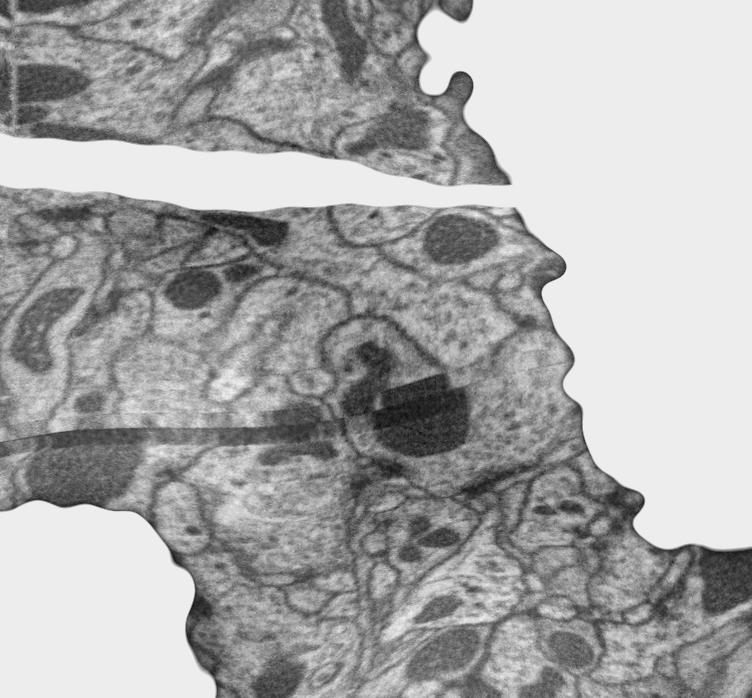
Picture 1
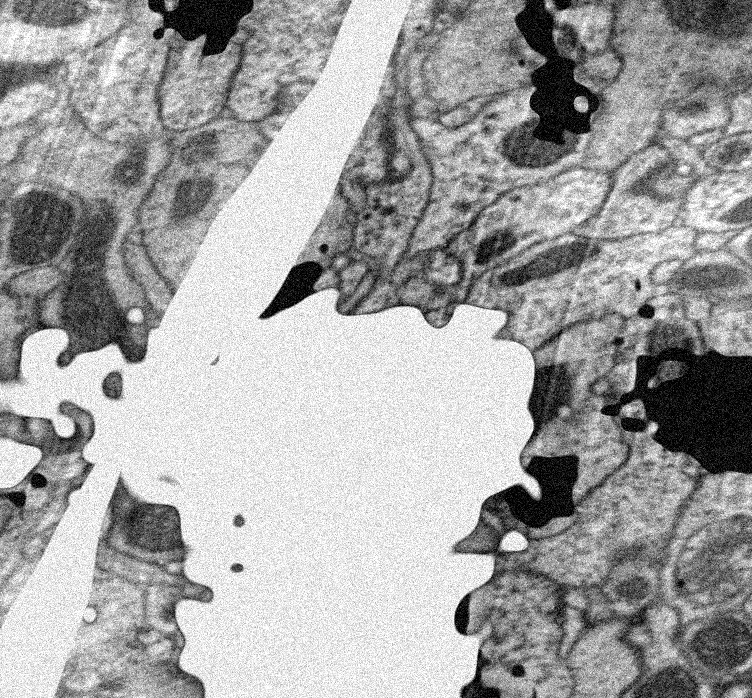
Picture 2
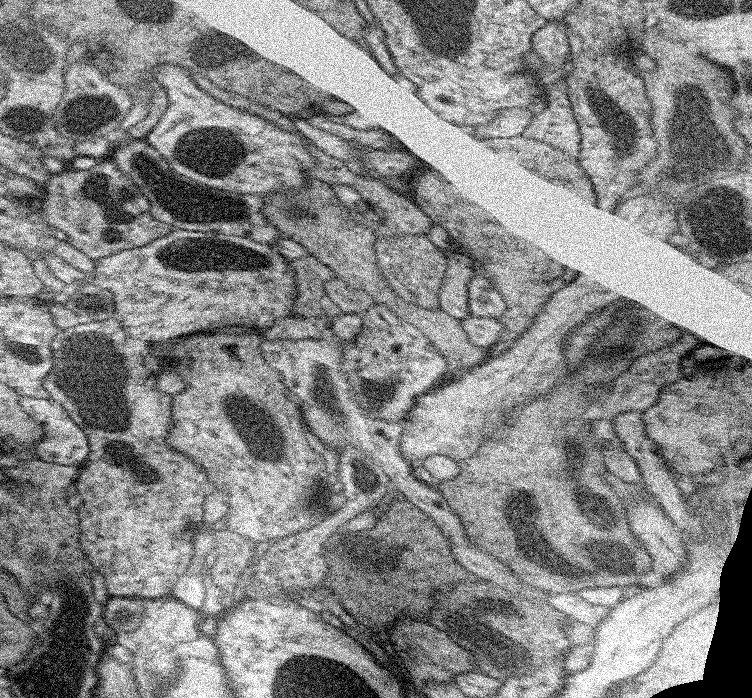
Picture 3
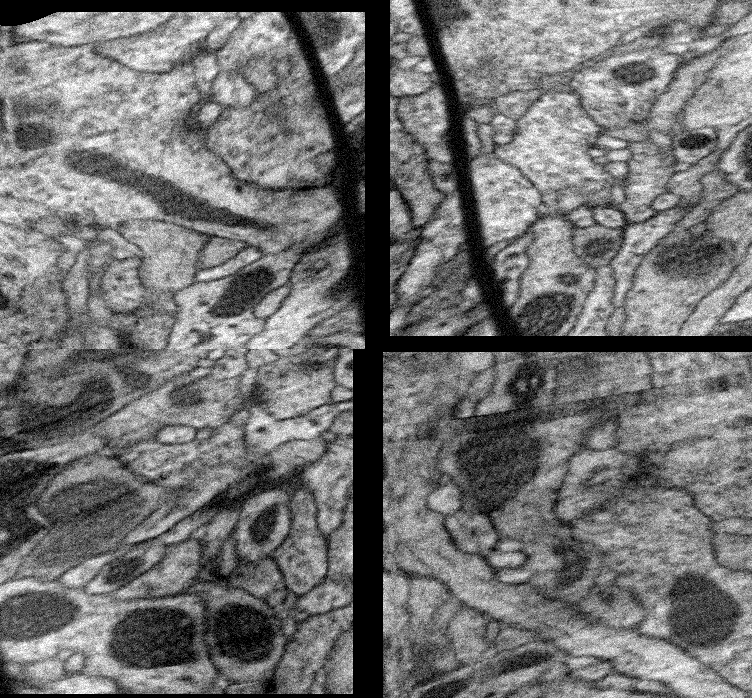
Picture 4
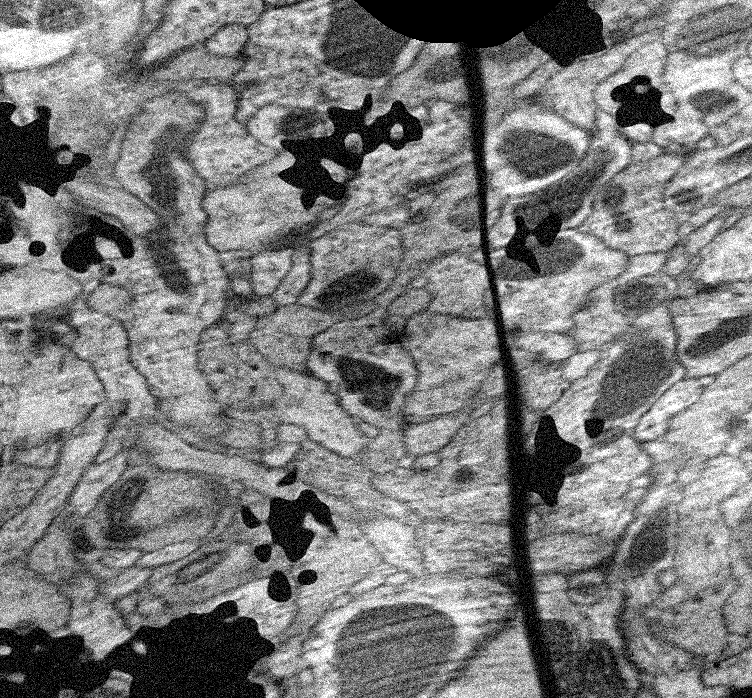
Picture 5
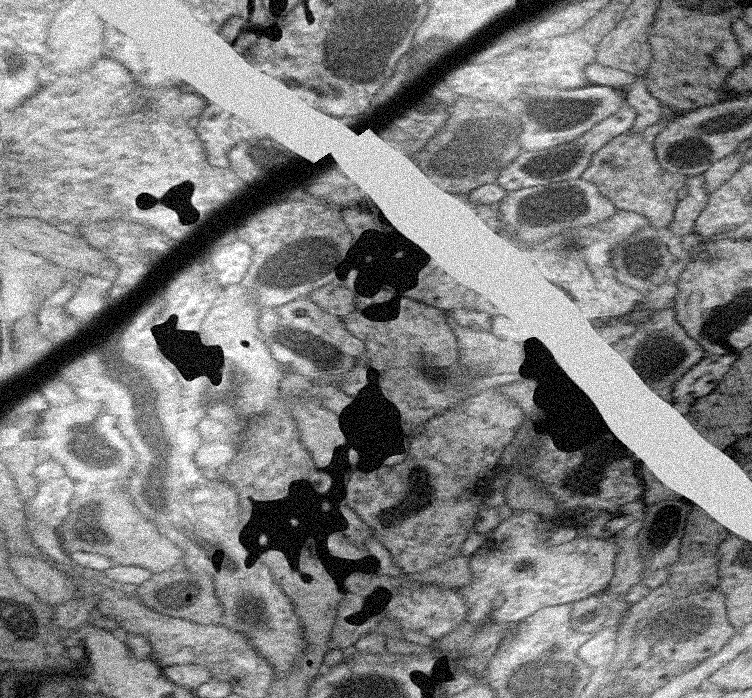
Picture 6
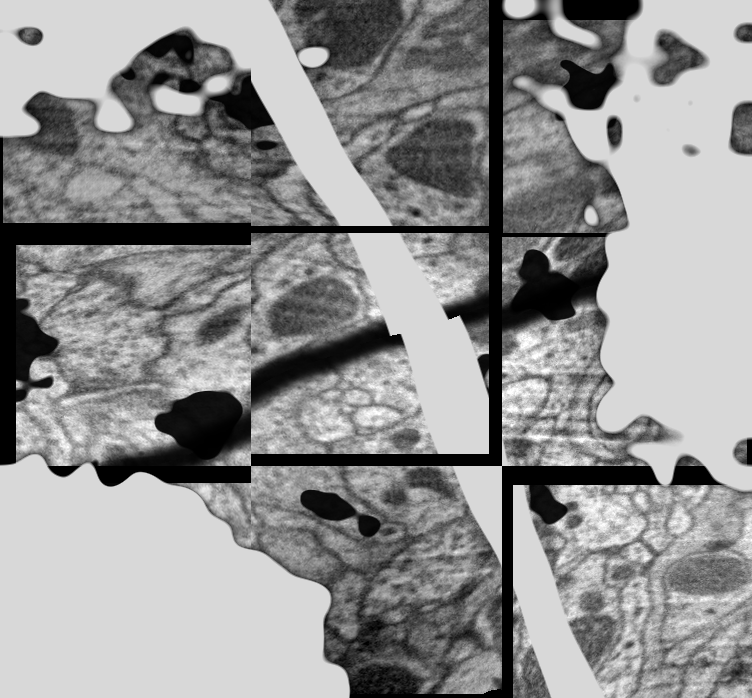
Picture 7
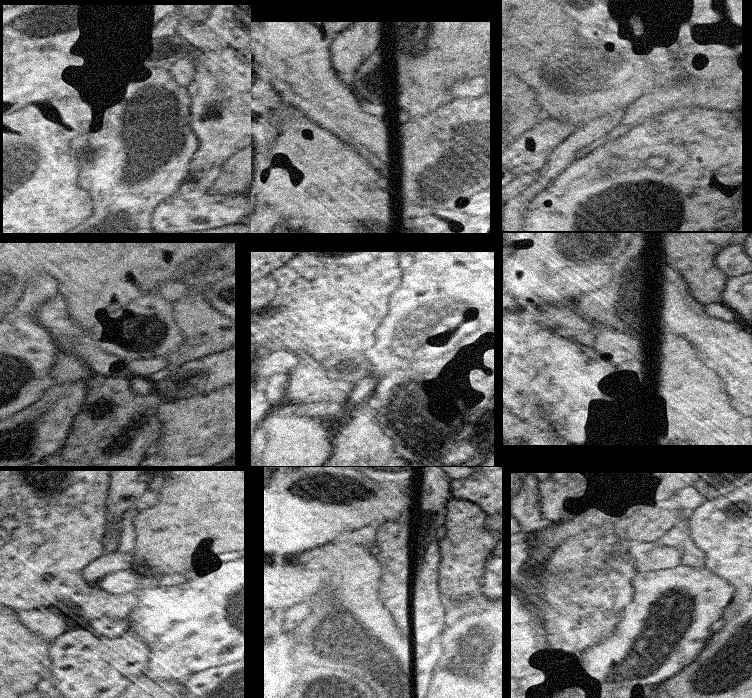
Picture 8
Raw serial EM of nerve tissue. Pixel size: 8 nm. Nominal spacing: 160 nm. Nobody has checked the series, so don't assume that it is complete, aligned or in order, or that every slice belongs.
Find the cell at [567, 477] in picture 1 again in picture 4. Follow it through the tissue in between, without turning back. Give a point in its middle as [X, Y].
[552, 155]

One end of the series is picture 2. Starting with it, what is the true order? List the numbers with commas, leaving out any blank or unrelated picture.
2, 8, 3, 5, 6, 7, 4, 1

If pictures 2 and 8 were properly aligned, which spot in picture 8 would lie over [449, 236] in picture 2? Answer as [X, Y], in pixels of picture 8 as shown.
[159, 695]

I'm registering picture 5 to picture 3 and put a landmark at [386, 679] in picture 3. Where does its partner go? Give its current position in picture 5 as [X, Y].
[329, 617]

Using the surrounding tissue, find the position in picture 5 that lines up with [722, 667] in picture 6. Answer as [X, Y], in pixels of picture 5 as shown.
[714, 676]

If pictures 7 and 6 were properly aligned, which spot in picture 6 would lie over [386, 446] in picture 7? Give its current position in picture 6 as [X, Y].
[398, 481]

